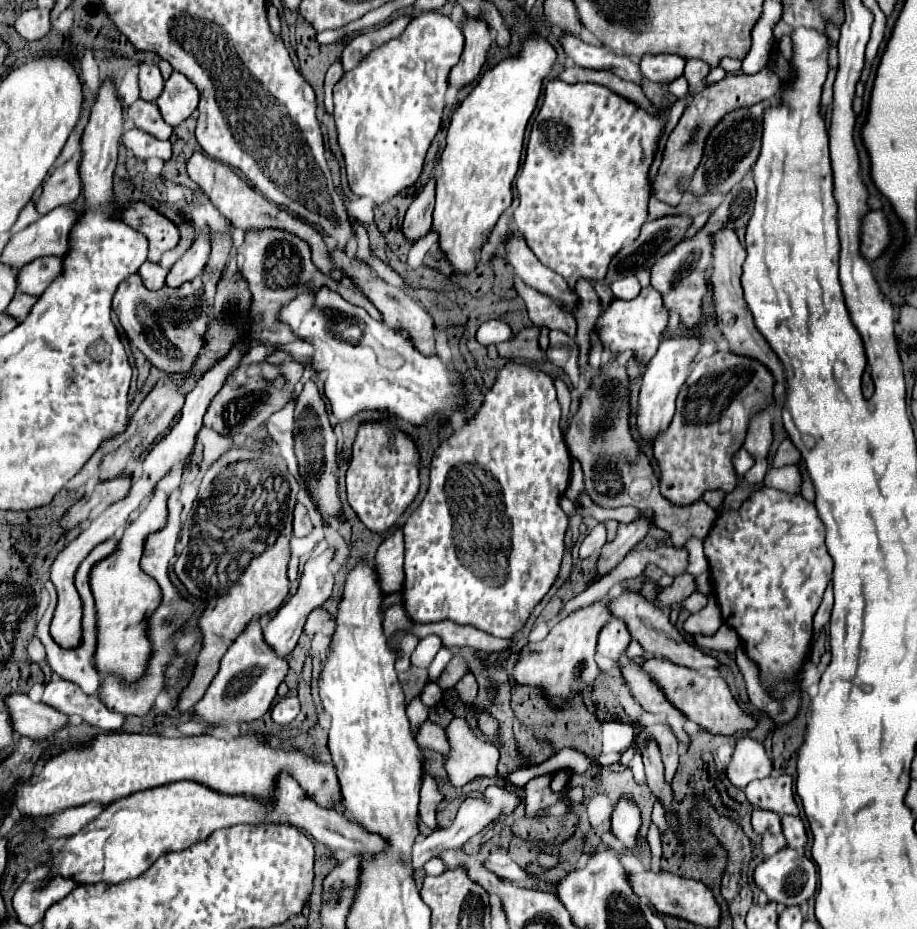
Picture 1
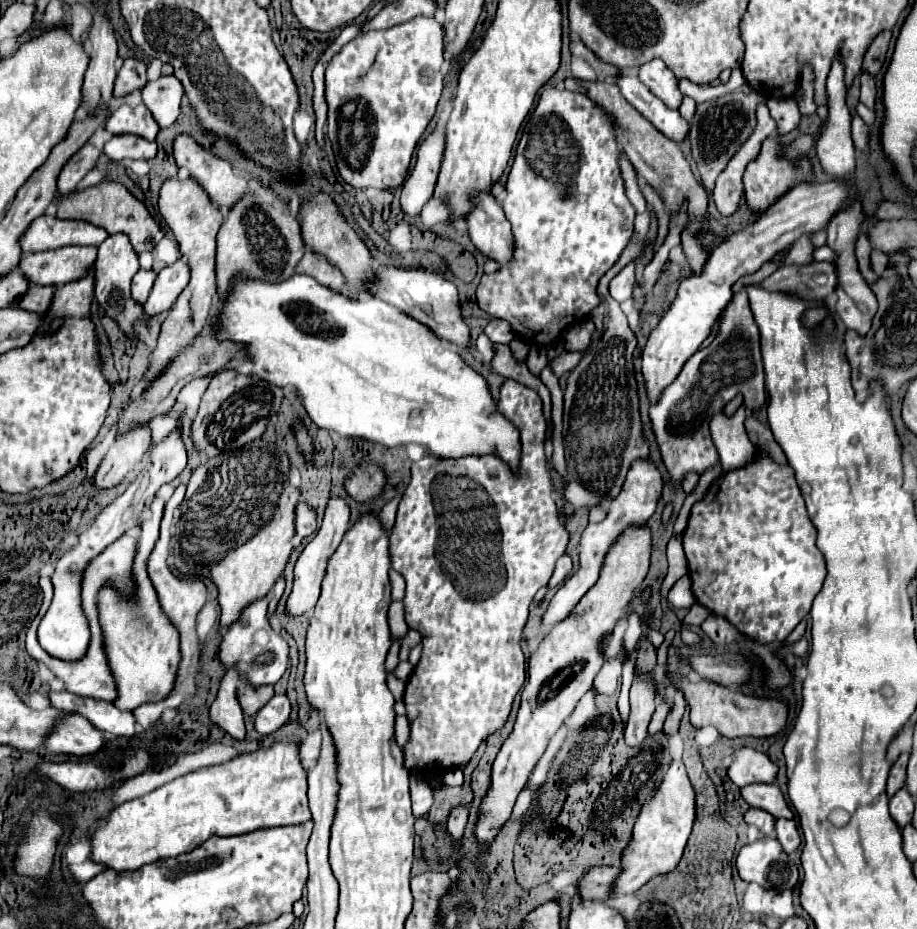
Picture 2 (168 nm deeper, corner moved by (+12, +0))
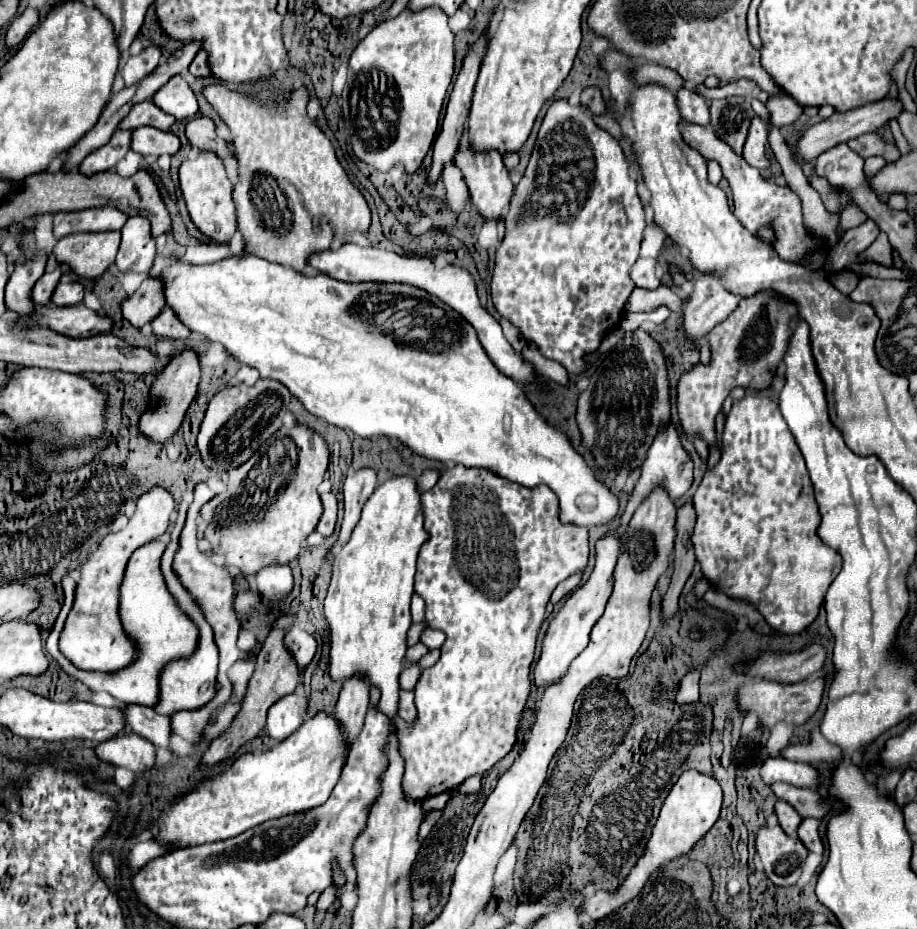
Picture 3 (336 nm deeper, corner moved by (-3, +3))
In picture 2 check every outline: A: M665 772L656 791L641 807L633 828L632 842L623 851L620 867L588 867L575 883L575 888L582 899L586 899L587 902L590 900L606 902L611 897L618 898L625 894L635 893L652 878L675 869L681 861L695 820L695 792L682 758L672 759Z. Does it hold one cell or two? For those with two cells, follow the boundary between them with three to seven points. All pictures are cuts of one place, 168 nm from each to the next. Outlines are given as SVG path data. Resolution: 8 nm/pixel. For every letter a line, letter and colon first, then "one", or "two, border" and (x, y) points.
A: two, border (621, 867), (612, 887), (612, 896)

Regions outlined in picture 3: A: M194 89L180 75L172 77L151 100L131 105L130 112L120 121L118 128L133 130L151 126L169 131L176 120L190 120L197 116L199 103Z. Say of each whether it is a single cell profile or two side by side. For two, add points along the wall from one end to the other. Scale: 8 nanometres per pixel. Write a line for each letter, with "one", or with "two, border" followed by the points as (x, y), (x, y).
A: two, border (151, 99), (156, 105), (176, 119)

